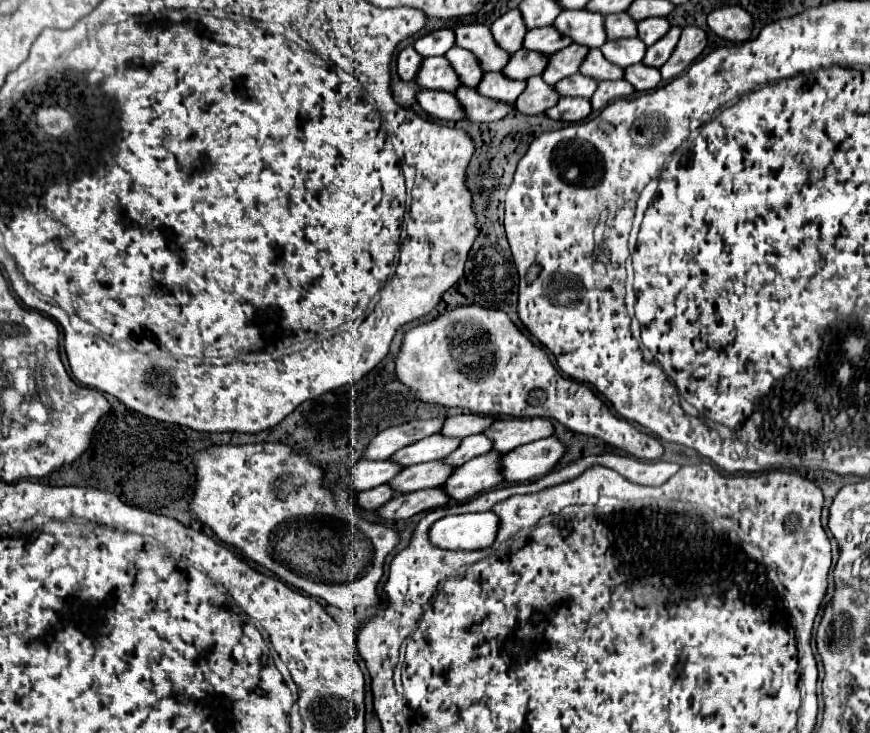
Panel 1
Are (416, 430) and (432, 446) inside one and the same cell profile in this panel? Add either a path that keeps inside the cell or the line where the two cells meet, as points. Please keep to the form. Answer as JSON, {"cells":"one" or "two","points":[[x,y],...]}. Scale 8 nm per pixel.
{"cells":"two","points":[[390,459],[398,450],[414,444],[414,442],[419,442],[428,436],[432,436],[432,434],[439,433]]}

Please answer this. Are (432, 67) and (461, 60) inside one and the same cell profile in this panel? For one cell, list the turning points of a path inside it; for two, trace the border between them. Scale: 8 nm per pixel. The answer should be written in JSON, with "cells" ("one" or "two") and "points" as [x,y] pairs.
{"cells":"two","points":[[445,56],[450,61],[450,64],[453,66],[453,69],[458,73],[458,76],[460,77],[460,80],[462,81],[463,85]]}

